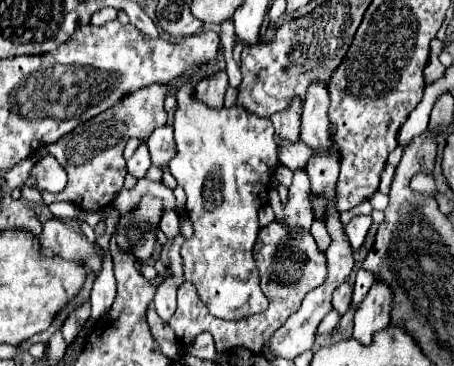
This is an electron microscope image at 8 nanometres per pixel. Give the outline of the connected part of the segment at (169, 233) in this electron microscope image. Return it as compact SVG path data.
M166 210L162 220L160 220L160 230L166 234L166 238L176 238L180 234L180 226L178 226L178 214L174 210Z

